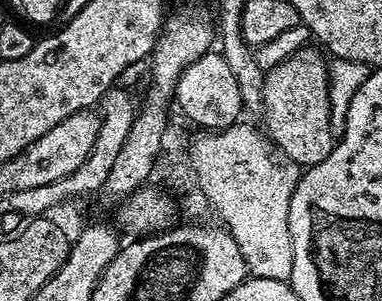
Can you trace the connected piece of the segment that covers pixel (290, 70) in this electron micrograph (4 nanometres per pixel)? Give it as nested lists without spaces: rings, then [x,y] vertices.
[[[318,48],[299,49],[285,63],[263,74],[263,112],[270,144],[286,160],[300,167],[321,163],[332,151],[337,140],[331,131],[331,96],[329,95],[328,58]]]

